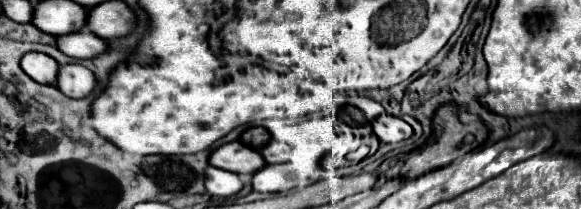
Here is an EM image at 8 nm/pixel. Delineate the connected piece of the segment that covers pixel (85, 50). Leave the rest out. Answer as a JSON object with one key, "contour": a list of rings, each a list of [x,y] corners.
{"contour":[[[90,32],[58,36],[56,46],[60,52],[64,52],[66,56],[72,56],[72,58],[92,58],[106,50],[106,42]]]}

